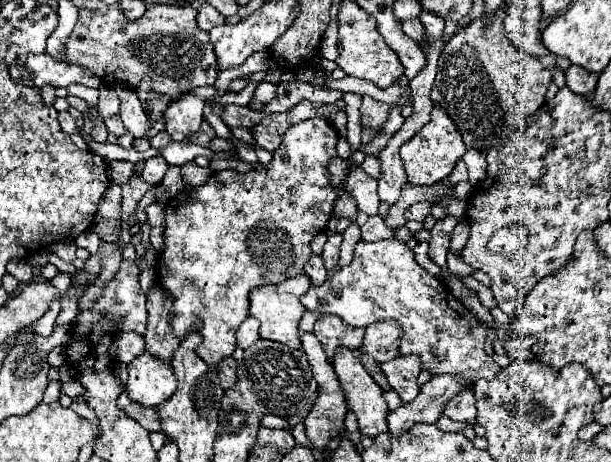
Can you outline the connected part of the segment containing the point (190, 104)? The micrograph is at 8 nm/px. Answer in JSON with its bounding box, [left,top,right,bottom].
[165,96,205,142]

